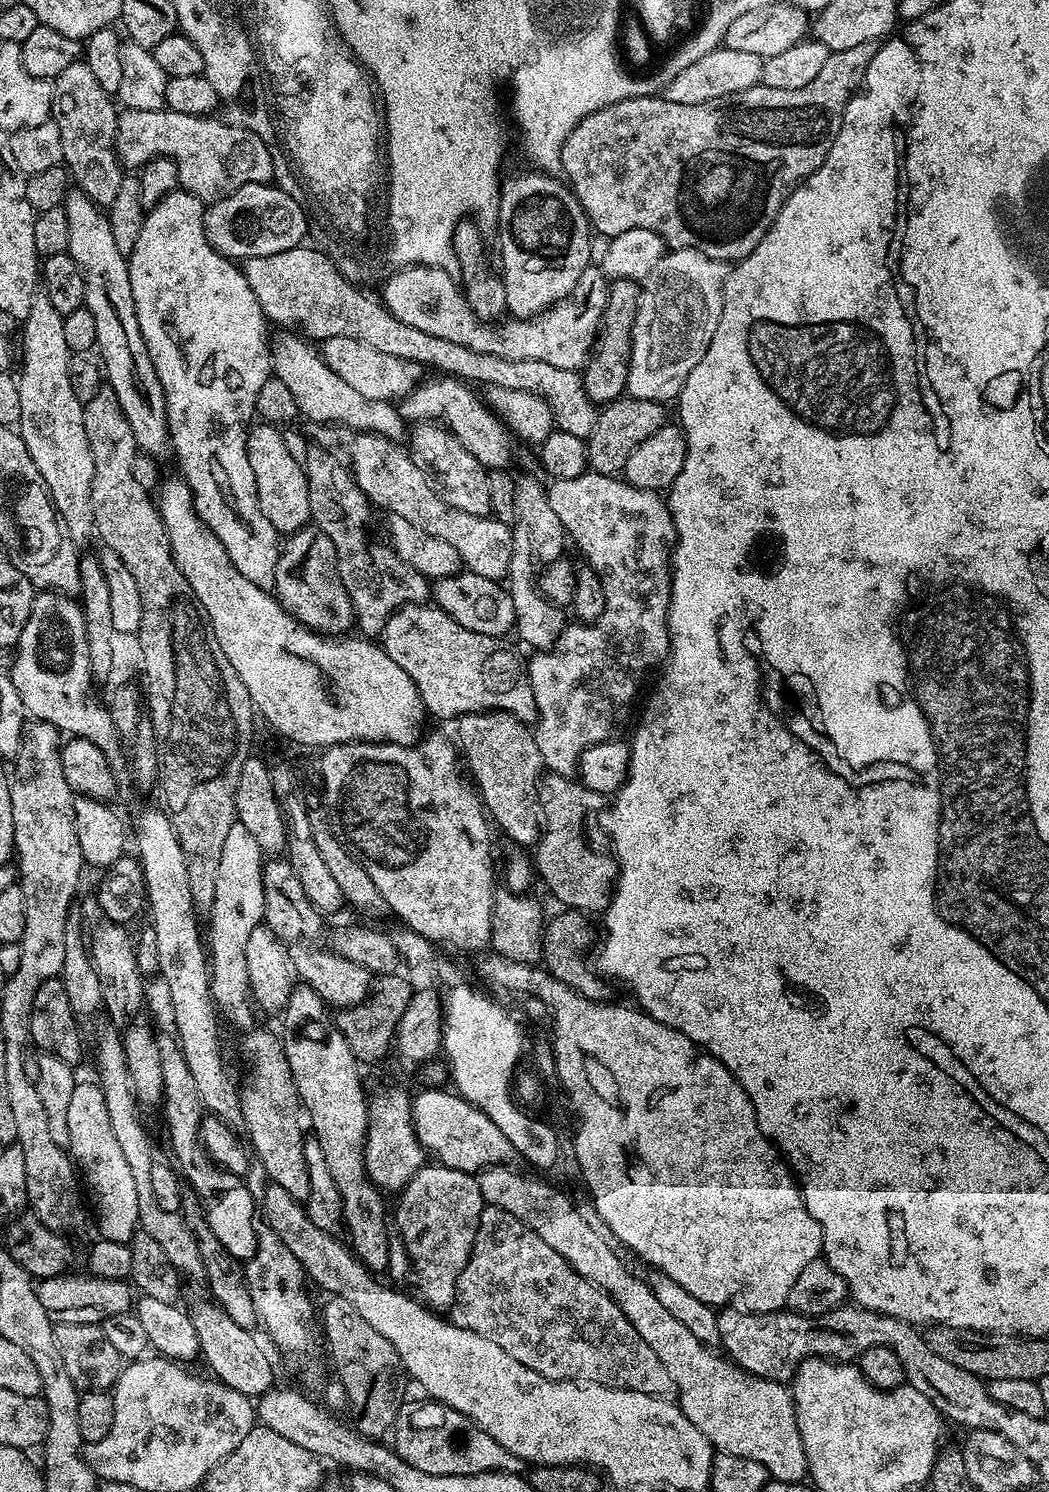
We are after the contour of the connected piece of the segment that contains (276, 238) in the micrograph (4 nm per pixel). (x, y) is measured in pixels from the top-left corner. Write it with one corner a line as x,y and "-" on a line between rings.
272,182
247,184
235,188
226,194
226,198
211,201
204,209
204,229
210,246
233,262
297,248
309,235
308,215
304,213
304,207

